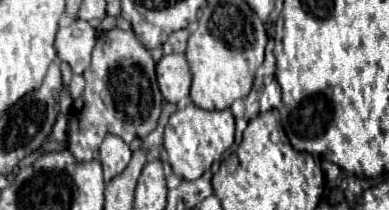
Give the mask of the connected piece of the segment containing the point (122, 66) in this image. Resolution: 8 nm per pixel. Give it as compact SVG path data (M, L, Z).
M111 29L107 33L101 33L93 49L91 65L85 69L83 77L85 79L84 91L73 101L68 114L69 145L67 149L73 153L77 161L99 159L99 145L107 133L113 133L121 137L125 143L131 143L135 137L143 139L157 127L163 97L161 97L157 77L155 77L155 61L151 53L145 47L141 47L141 43L137 41L131 29Z

